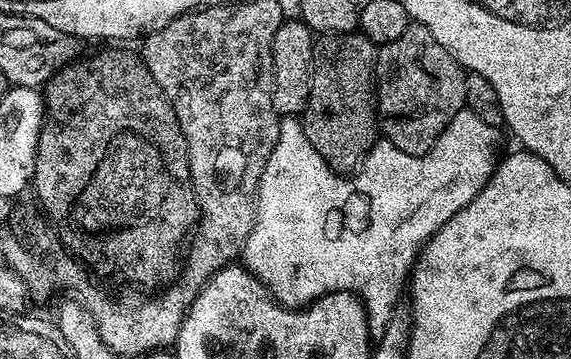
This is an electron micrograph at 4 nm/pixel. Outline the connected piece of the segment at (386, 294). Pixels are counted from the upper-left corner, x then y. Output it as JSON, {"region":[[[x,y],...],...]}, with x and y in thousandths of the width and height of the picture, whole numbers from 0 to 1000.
{"region":[[[814,304],[804,309],[792,329],[788,348],[781,348],[781,359],[767,382],[764,401],[744,432],[720,432],[704,415],[697,415],[680,387],[667,384],[646,415],[644,429],[637,435],[629,457],[627,474],[604,493],[601,485],[583,476],[581,462],[553,423],[546,390],[536,382],[524,329],[492,329],[490,368],[487,370],[487,393],[480,404],[480,426],[473,426],[473,437],[466,448],[466,471],[448,521],[448,613],[441,630],[438,660],[427,677],[426,741],[433,744],[438,763],[454,777],[455,791],[497,855],[517,855],[520,861],[536,855],[541,844],[562,833],[578,811],[616,813],[637,847],[646,925],[653,936],[665,936],[688,877],[695,875],[699,855],[694,852],[701,844],[701,808],[706,799],[709,808],[718,777],[718,758],[743,680],[757,663],[762,643],[774,638],[774,627],[781,616],[788,616],[788,604],[795,604],[795,593],[802,593],[811,577],[823,571],[823,560],[830,560],[830,549],[837,549],[841,529],[851,518],[867,482],[872,435],[877,429],[876,373],[877,368],[870,357],[851,348],[851,337],[844,337],[844,326],[837,326],[828,309]]]}

